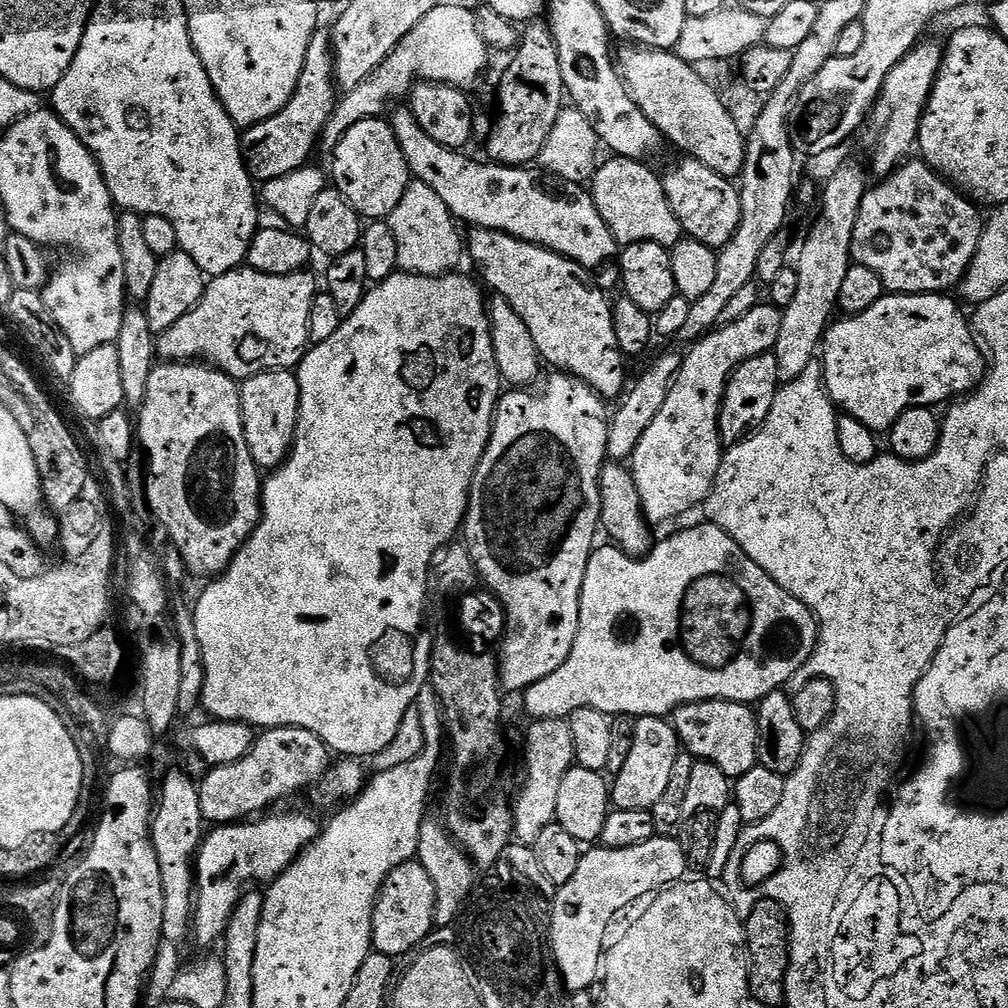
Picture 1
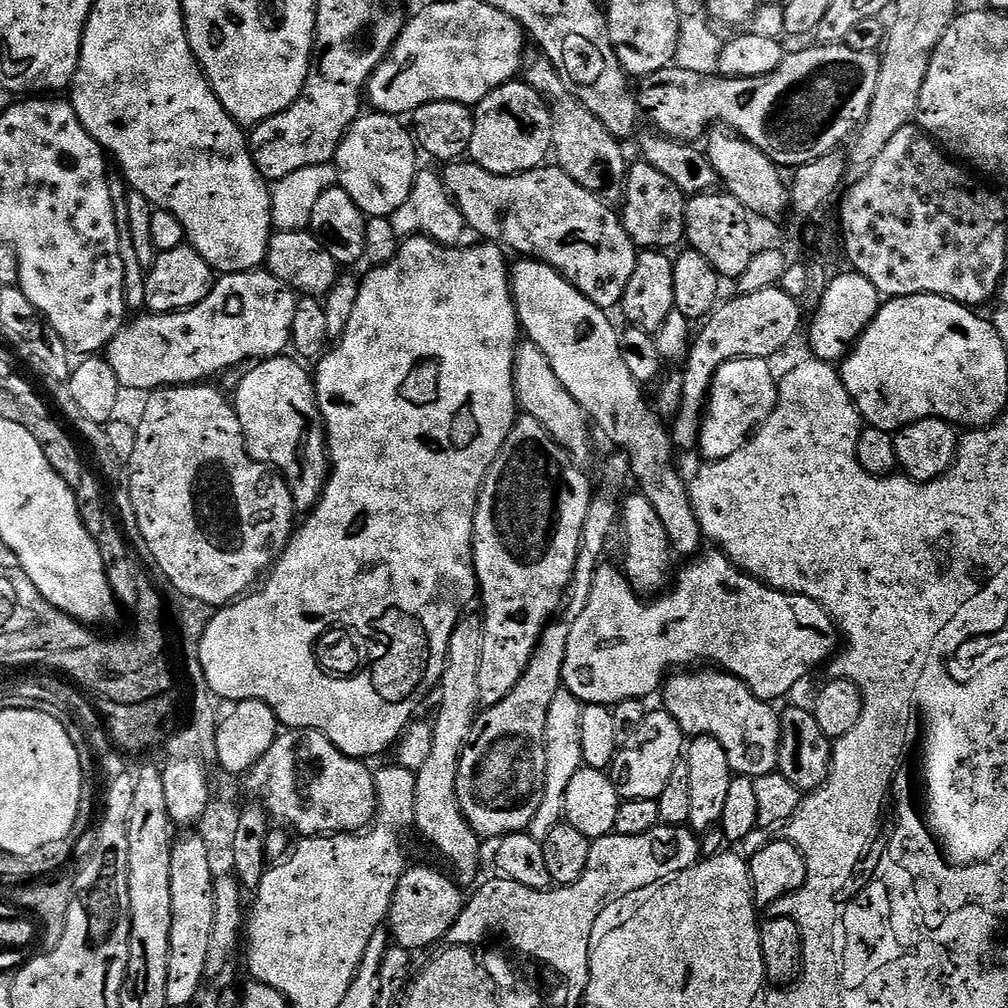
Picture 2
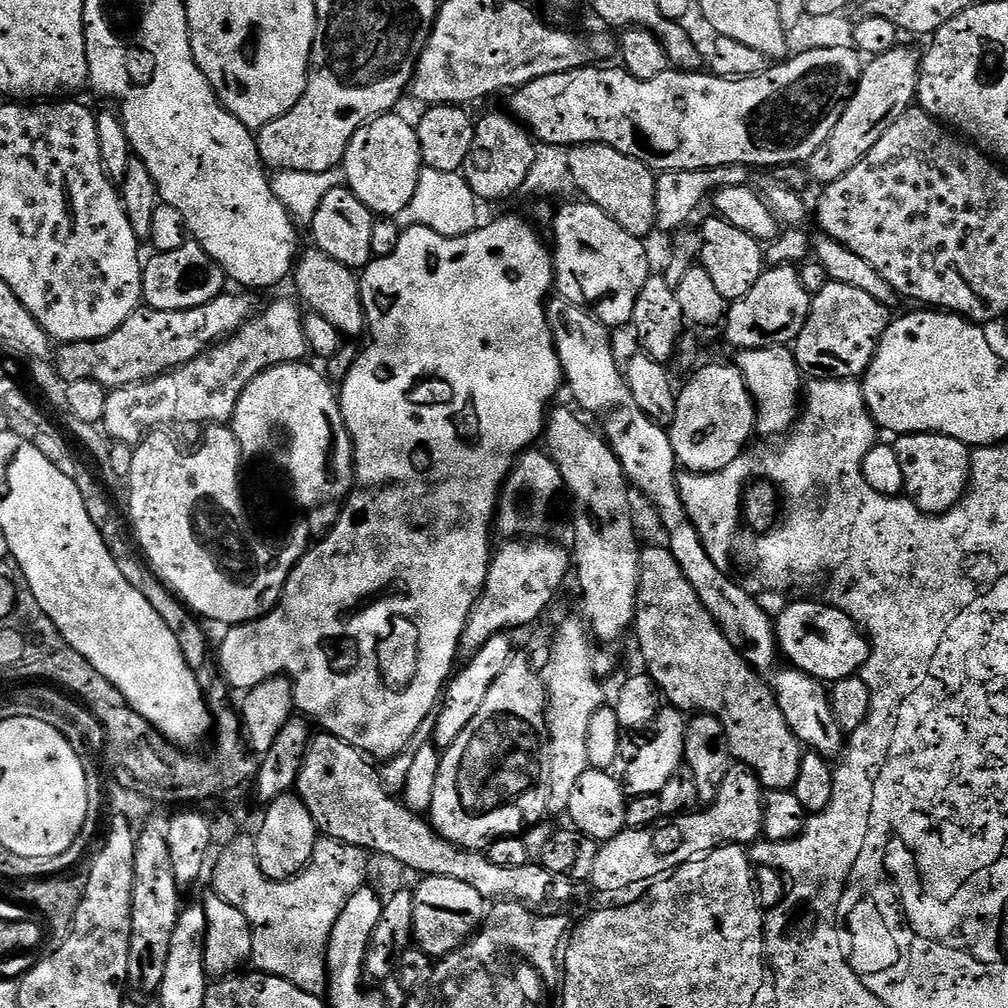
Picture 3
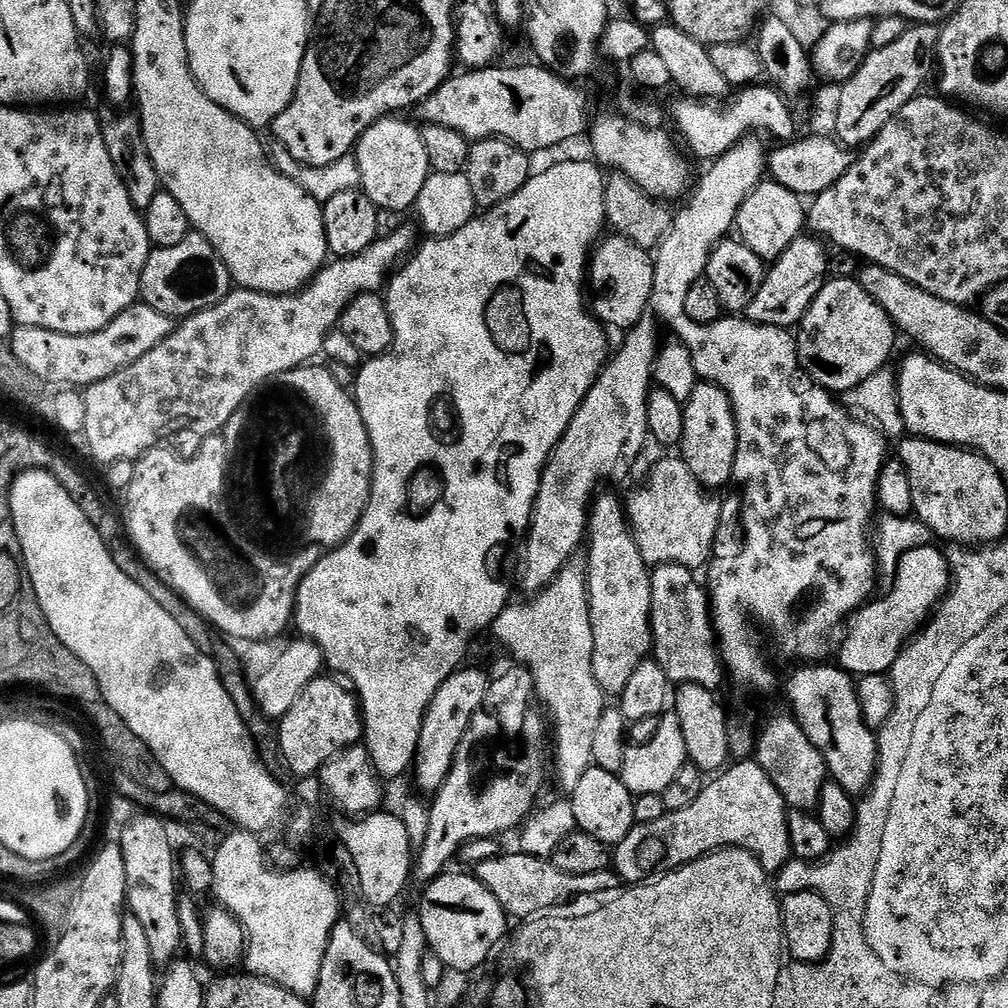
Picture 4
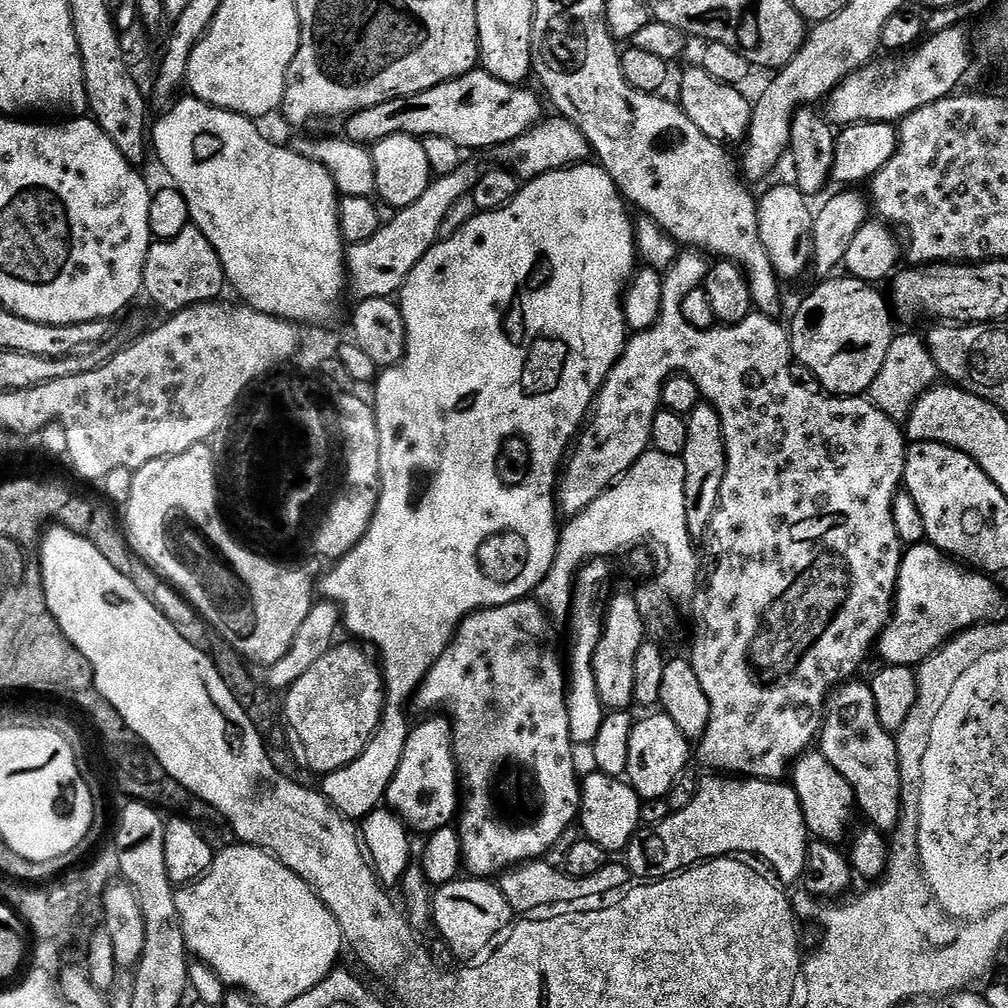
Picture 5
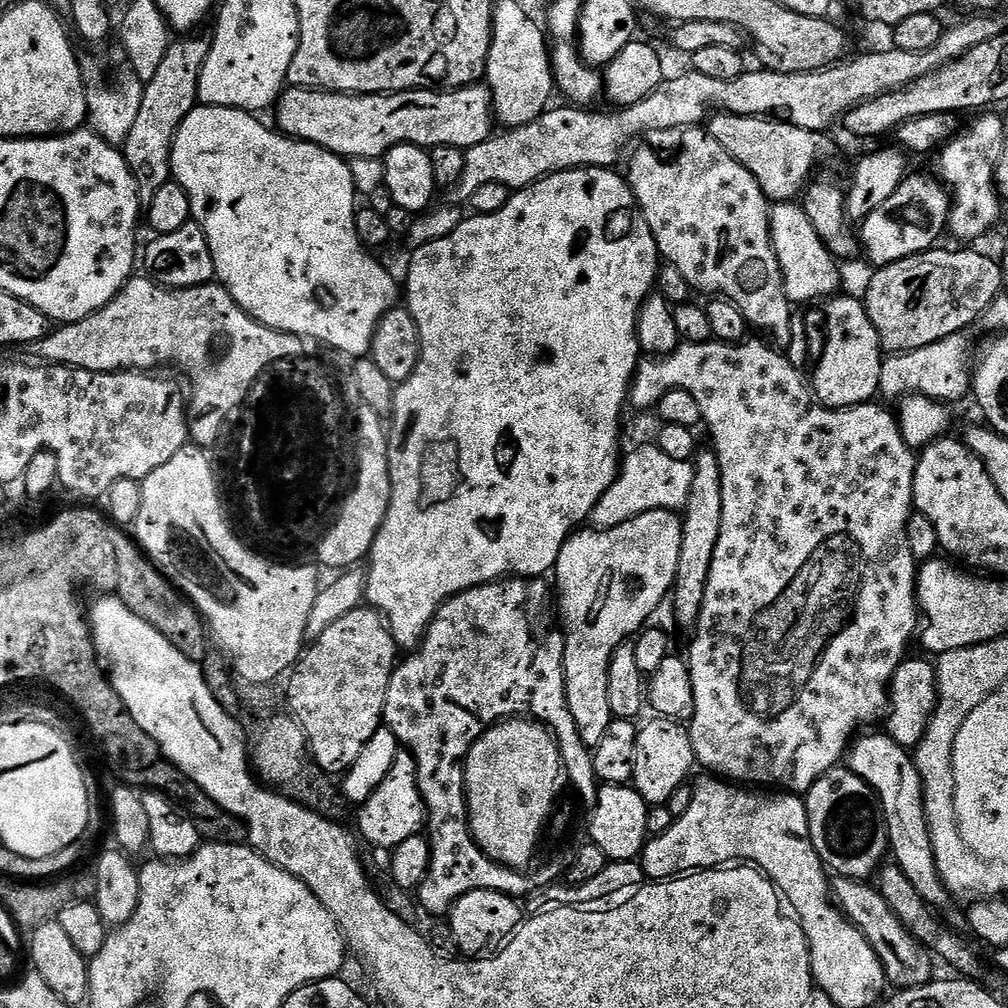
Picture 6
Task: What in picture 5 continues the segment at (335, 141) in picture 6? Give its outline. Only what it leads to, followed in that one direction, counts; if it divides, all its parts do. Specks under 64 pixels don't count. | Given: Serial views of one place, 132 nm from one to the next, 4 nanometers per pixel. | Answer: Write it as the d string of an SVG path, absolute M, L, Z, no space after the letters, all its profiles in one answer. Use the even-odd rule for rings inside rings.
M473 70L425 92L390 102L382 102L370 110L355 112L343 121L343 135L356 144L365 146L371 146L382 138L390 138L391 136L414 136L417 138L441 136L442 138L450 138L450 142L454 142L462 150L468 150L468 148L494 150L499 144L505 144L522 134L526 134L535 124L539 124L541 119L540 100L528 89L528 86L507 84L492 77L488 72Z

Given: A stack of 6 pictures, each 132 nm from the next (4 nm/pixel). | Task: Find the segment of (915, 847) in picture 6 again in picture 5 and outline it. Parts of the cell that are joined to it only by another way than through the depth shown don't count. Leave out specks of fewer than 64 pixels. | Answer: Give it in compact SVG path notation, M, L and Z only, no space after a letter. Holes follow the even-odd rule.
M845 682L836 689L828 698L824 706L824 718L820 726L818 737L818 750L850 782L852 793L856 795L856 808L864 811L864 816L871 827L879 832L888 834L895 829L900 818L900 768L898 762L898 750L893 733L888 732L878 722L876 703L872 693L871 683L856 684L857 682Z

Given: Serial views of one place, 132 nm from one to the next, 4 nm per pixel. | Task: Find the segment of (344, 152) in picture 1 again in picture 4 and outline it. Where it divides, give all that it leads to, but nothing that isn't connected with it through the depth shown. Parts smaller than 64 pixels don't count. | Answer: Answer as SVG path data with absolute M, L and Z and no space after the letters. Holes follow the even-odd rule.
M385 118L379 120L377 124L372 124L364 133L362 138L354 149L354 155L356 161L358 162L358 170L360 171L360 188L368 195L370 202L374 202L377 208L385 208L386 210L394 210L401 214L407 213L415 205L418 194L422 194L422 186L426 186L426 178L430 174L430 169L428 166L428 159L426 158L426 145L422 142L422 134L420 133L420 128L417 125L407 124L406 121L400 120L404 118Z

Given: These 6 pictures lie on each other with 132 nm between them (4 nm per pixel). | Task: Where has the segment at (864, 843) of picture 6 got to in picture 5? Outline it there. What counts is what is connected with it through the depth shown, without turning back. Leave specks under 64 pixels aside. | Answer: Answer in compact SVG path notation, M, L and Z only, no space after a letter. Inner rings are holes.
M809 750L793 763L790 783L798 794L809 833L817 840L827 840L830 844L839 845L840 839L849 835L848 823L856 808L856 795L852 793L850 782L846 782L846 778L842 778L842 774L838 774L838 770L830 766L828 759L819 750Z

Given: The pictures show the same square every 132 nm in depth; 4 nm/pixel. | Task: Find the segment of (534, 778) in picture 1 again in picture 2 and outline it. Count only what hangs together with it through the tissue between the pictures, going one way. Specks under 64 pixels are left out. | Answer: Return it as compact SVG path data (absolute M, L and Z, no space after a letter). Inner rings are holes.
M567 690L554 694L554 702L550 702L550 714L546 714L546 734L544 735L544 749L546 750L546 786L542 794L542 806L538 806L538 814L530 822L526 832L534 839L543 842L550 838L554 826L564 820L566 810L566 786L570 786L570 778L578 774L585 767L582 754L582 718L584 708L580 700L574 698Z

